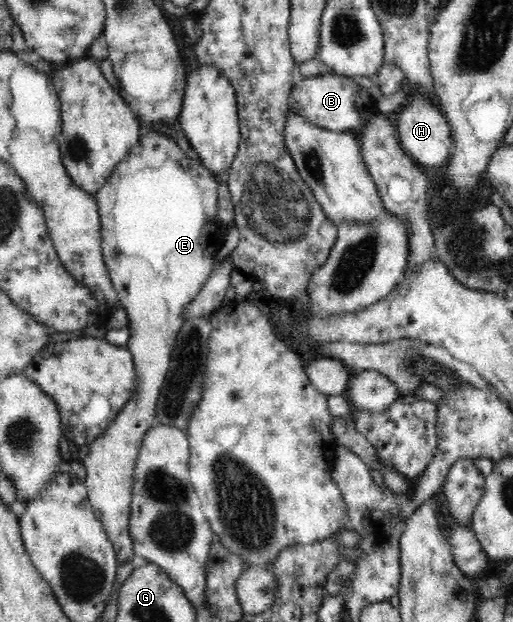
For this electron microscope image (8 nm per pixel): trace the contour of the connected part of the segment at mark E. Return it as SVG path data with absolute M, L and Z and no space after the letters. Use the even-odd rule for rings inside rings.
M149 131L141 133L139 143L130 149L95 195L101 220L103 259L119 301L128 315L130 336L125 347L133 355L137 372L132 396L104 432L91 442L88 454L82 460L86 467L84 484L88 501L108 533L118 562L138 562L129 529L136 461L145 434L154 424L156 403L170 369L175 339L185 323L183 311L197 297L214 268L221 230L217 221L218 185L219 180L204 166L187 157L175 140L157 131ZM147 169L159 169L157 189L155 185L147 185L147 181L155 181L155 175L149 175L149 179L145 175L143 179L143 171Z

